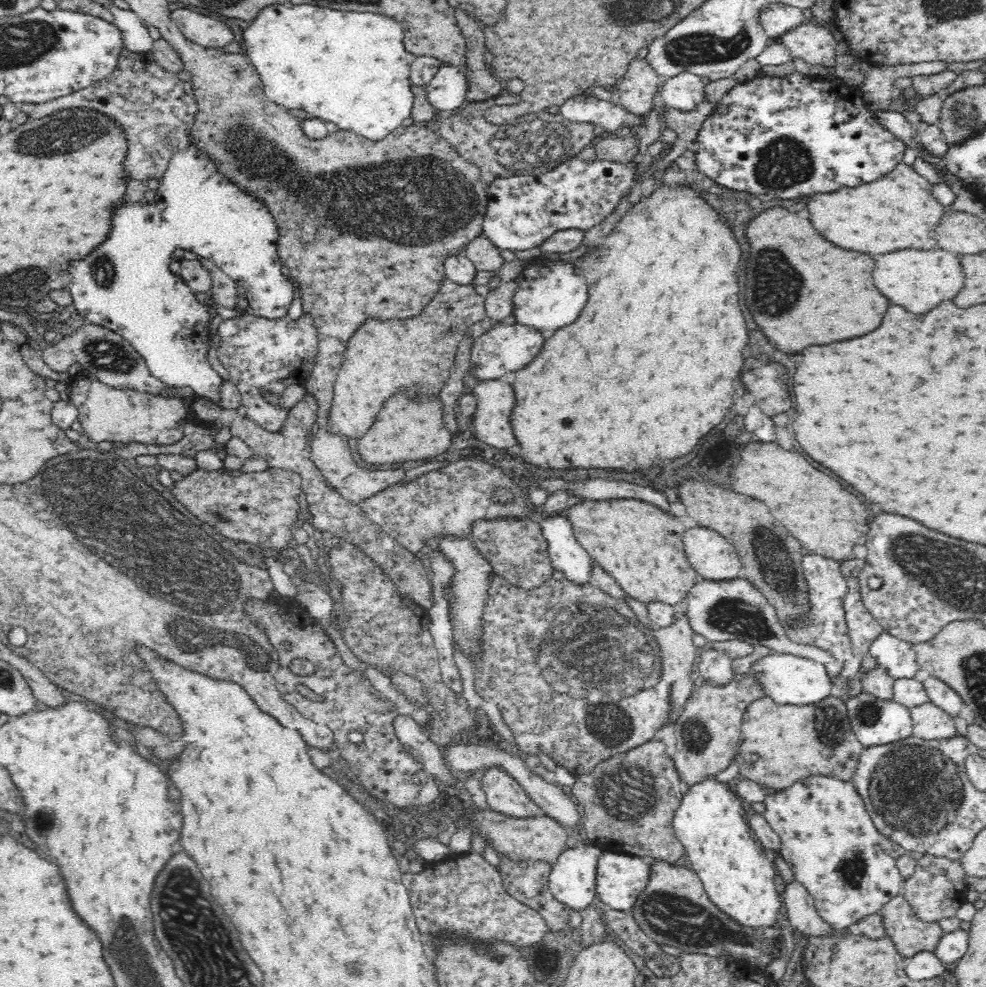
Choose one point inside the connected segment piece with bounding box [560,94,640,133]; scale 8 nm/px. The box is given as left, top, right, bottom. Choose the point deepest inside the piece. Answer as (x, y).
(578, 108)

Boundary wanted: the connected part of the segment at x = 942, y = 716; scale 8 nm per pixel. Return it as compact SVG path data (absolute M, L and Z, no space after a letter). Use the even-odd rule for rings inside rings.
M932 703L909 708L914 738L924 741L940 741L957 737L955 719Z

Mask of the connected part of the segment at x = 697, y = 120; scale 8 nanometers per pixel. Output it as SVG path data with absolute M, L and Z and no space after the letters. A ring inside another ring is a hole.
M704 100L700 105L688 111L682 111L665 104L661 108L661 121L666 123L668 128L675 130L679 138L687 142L694 141L696 132L702 122L711 114L713 104Z

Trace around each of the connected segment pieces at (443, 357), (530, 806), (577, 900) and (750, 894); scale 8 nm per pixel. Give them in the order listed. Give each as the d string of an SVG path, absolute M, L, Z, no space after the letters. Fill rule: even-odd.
M445 277L435 295L414 316L364 320L364 324L352 332L348 348L343 352L344 362L335 382L329 430L359 438L374 422L384 400L396 388L402 388L402 384L426 384L432 391L442 389L454 364L454 355L466 339L466 330L485 315L485 298L476 293L472 283L458 284Z
M502 769L483 772L480 784L490 811L517 819L529 819L544 814L518 782Z
M581 843L573 848L566 848L560 853L556 862L552 864L548 882L554 898L568 904L578 911L594 902L597 894L597 868L604 847L600 843Z
M707 773L706 776L699 777L694 784L686 784L683 787L682 798L673 816L673 829L676 838L688 854L689 867L701 878L705 891L714 904L742 924L773 926L779 924L776 921L776 914L782 904L774 884L778 871L773 860L766 854L760 839L753 834L749 823L751 811L753 809L736 793L734 782L720 782L716 778L716 773Z

